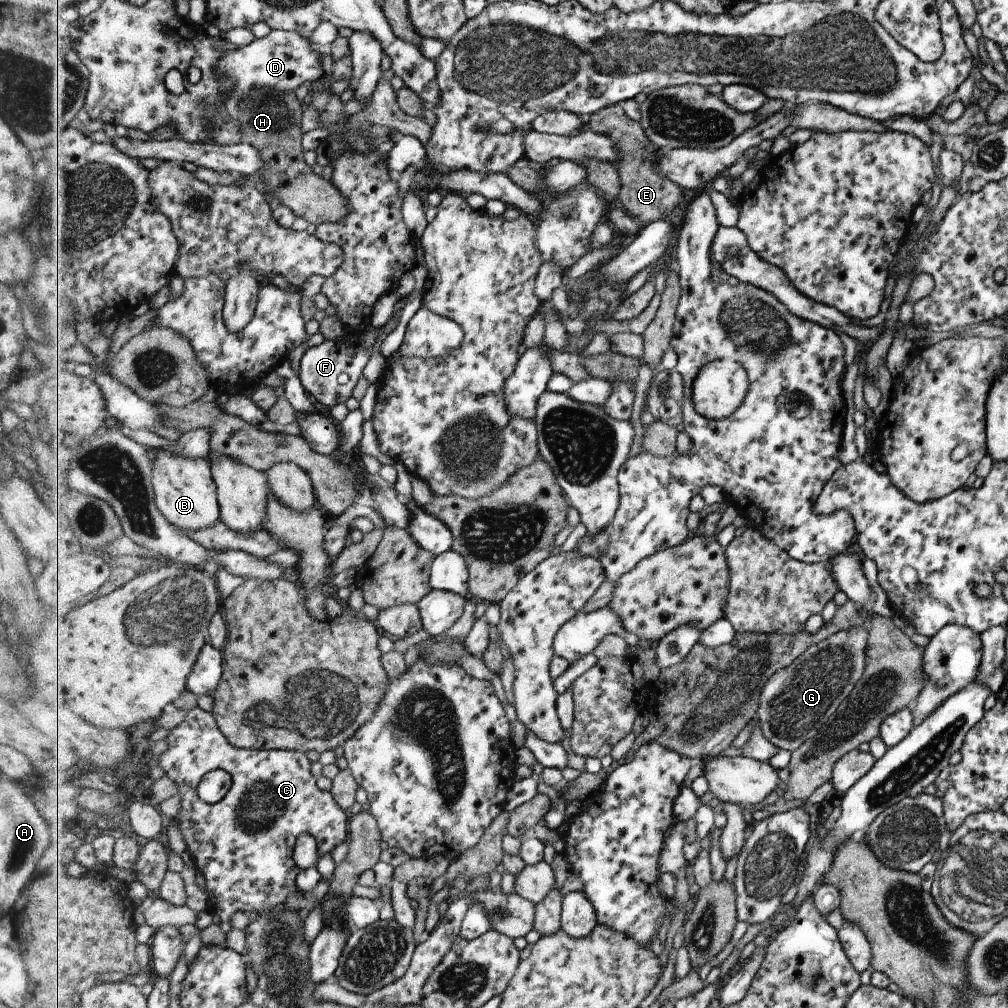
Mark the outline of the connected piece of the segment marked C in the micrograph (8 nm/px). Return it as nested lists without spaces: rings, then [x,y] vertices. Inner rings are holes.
[[[200,706],[189,711],[185,720],[165,739],[168,749],[158,758],[163,768],[180,786],[183,810],[173,819],[183,831],[187,846],[193,855],[195,868],[206,880],[209,910],[221,928],[228,933],[232,918],[238,912],[261,913],[275,908],[297,890],[295,876],[300,866],[293,860],[293,850],[301,834],[312,834],[319,843],[320,858],[348,840],[350,815],[335,798],[333,792],[319,790],[317,780],[311,774],[311,760],[303,751],[287,749],[244,749],[231,744],[221,732],[218,720],[212,712]],[[223,769],[231,774],[233,784],[229,794],[218,803],[208,803],[199,794],[200,782],[209,772]]]

